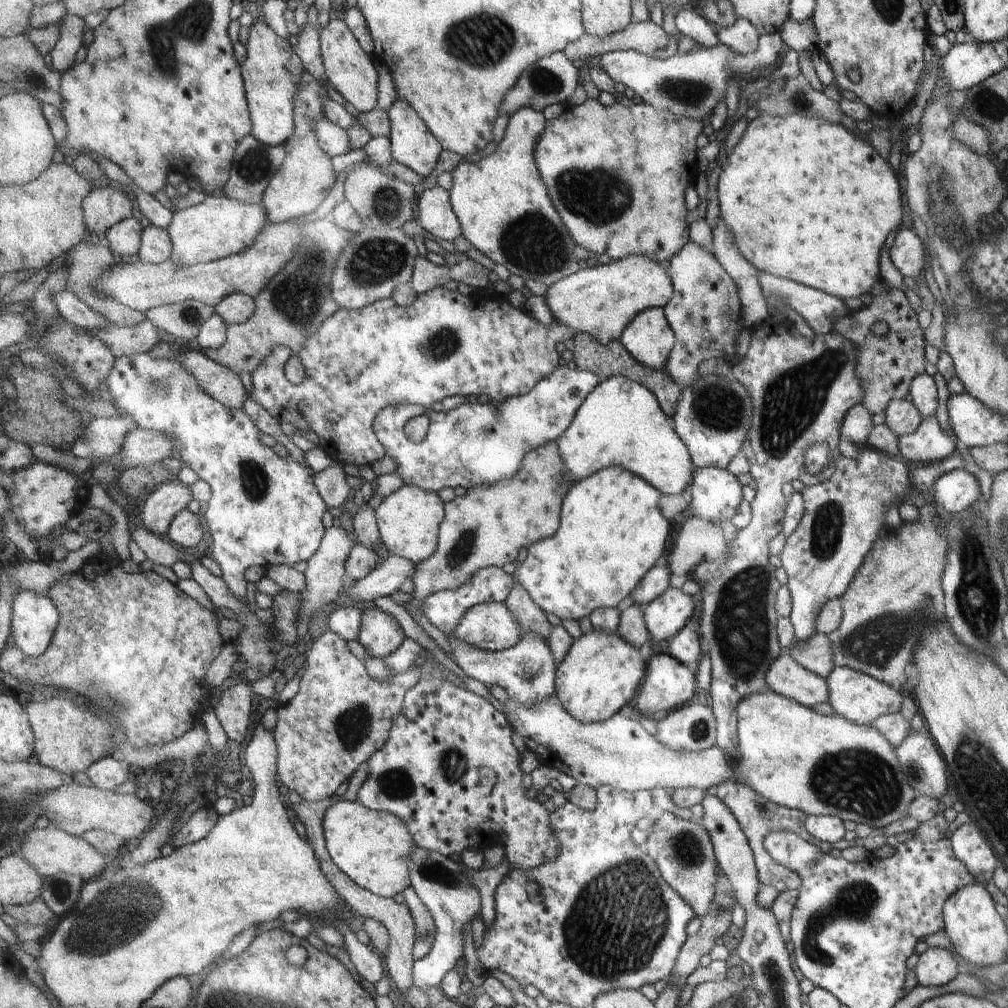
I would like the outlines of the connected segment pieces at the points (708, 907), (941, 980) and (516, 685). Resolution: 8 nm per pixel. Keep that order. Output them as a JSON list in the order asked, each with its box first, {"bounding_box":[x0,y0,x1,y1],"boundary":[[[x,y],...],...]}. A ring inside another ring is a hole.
[{"bounding_box":[646,811,719,919],"boundary":[[[666,811],[652,828],[646,850],[657,862],[665,880],[668,880],[673,888],[690,902],[698,919],[702,919],[712,912],[716,868],[719,865],[716,850],[713,849],[712,838],[704,825],[698,824],[694,820],[679,818],[676,814]]]},{"bounding_box":[913,947,961,986],"boundary":[[[929,947],[919,957],[913,971],[920,986],[946,985],[954,980],[961,970],[953,955],[944,948]]]},{"bounding_box":[449,633,560,706],"boundary":[[[453,633],[449,635],[452,654],[463,674],[483,683],[487,688],[499,686],[507,691],[509,697],[518,700],[522,706],[536,706],[540,700],[548,700],[558,693],[557,682],[560,670],[549,641],[540,634],[526,633],[522,642],[506,651],[484,651],[460,642]]]}]

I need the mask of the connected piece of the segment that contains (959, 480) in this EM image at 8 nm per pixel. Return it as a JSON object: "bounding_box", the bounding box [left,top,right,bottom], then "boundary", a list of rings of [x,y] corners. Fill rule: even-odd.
{"bounding_box":[932,469,982,512],"boundary":[[[963,469],[948,472],[932,486],[934,501],[946,512],[961,512],[976,505],[982,498],[980,482],[974,474]]]}

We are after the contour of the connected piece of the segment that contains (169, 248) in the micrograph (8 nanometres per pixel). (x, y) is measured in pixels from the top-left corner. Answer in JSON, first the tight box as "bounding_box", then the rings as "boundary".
{"bounding_box":[140,225,174,264],"boundary":[[[150,225],[145,230],[140,254],[142,260],[153,264],[171,260],[174,256],[174,240],[170,230]]]}

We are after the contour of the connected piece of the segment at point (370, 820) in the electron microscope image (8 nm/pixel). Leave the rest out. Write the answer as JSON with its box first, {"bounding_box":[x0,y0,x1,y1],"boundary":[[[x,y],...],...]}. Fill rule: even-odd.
{"bounding_box":[324,800,418,899],"boundary":[[[359,800],[341,801],[328,810],[324,828],[332,859],[359,886],[392,899],[412,887],[410,868],[418,847],[408,826],[396,814],[376,812]]]}

